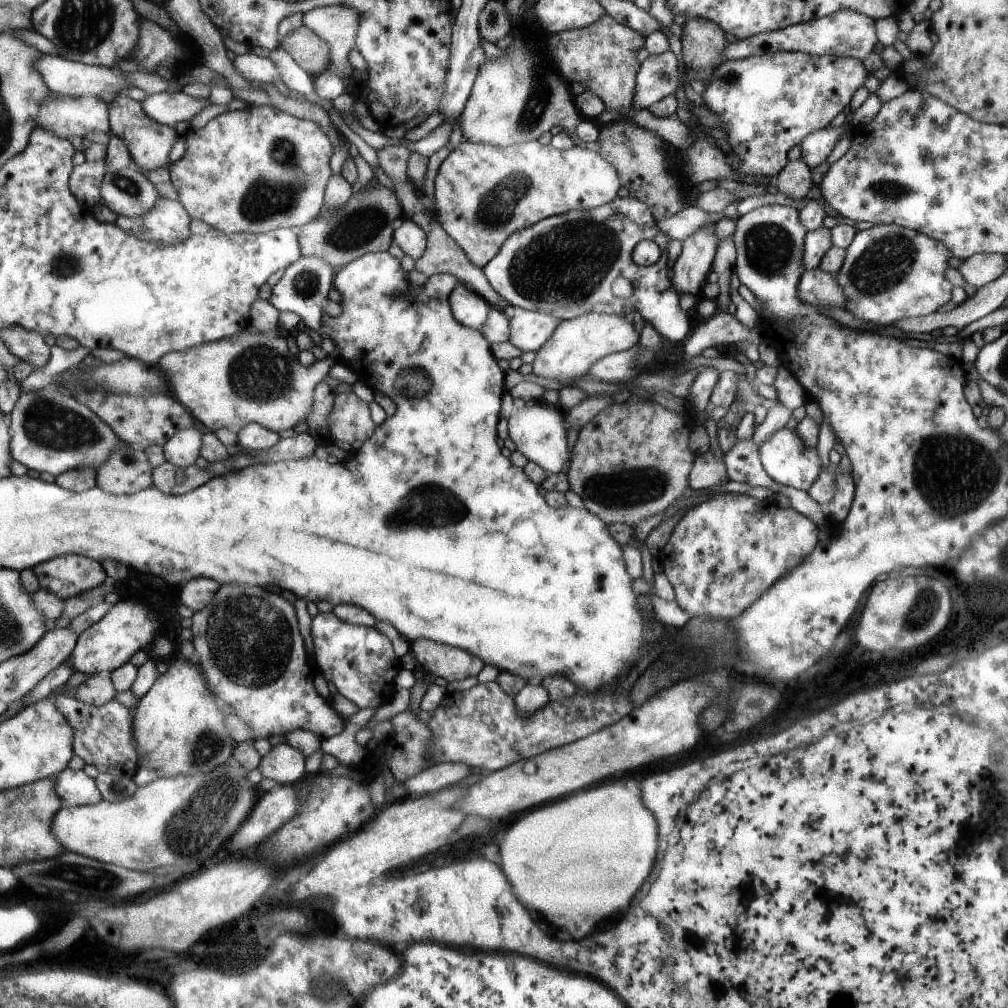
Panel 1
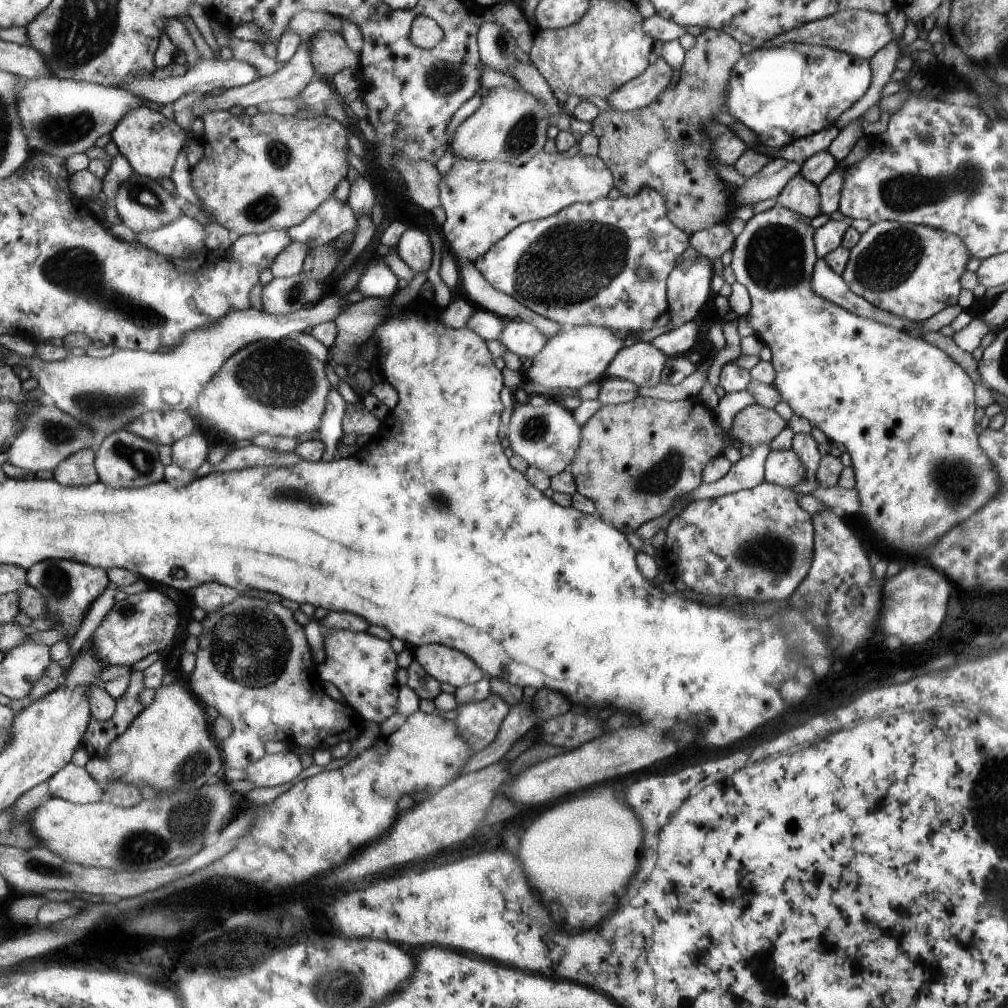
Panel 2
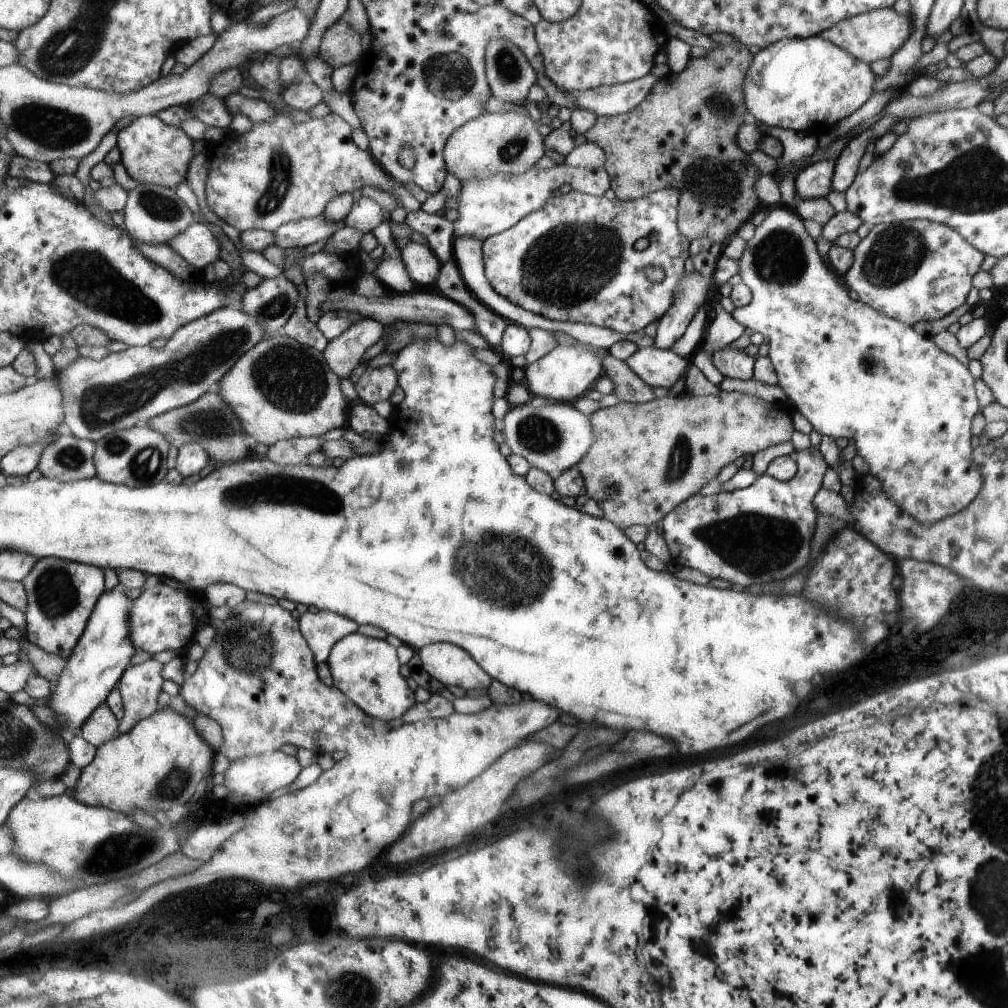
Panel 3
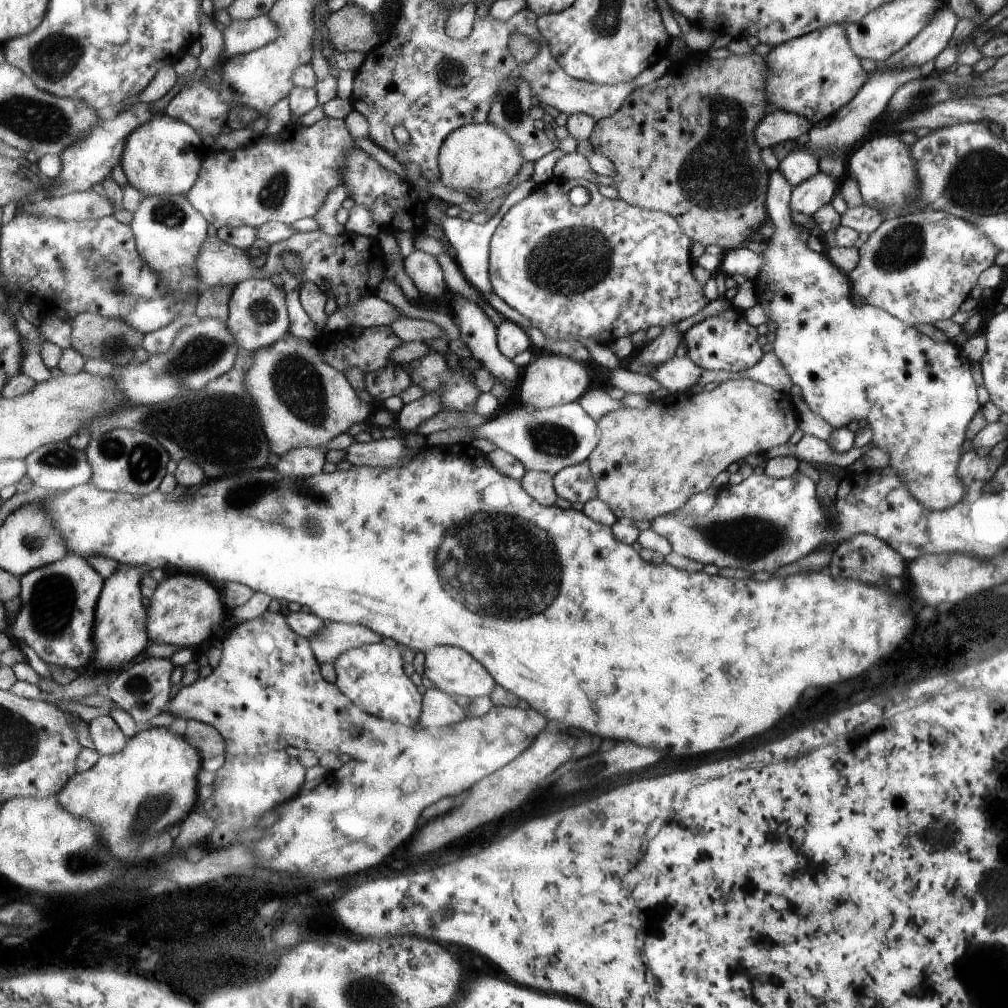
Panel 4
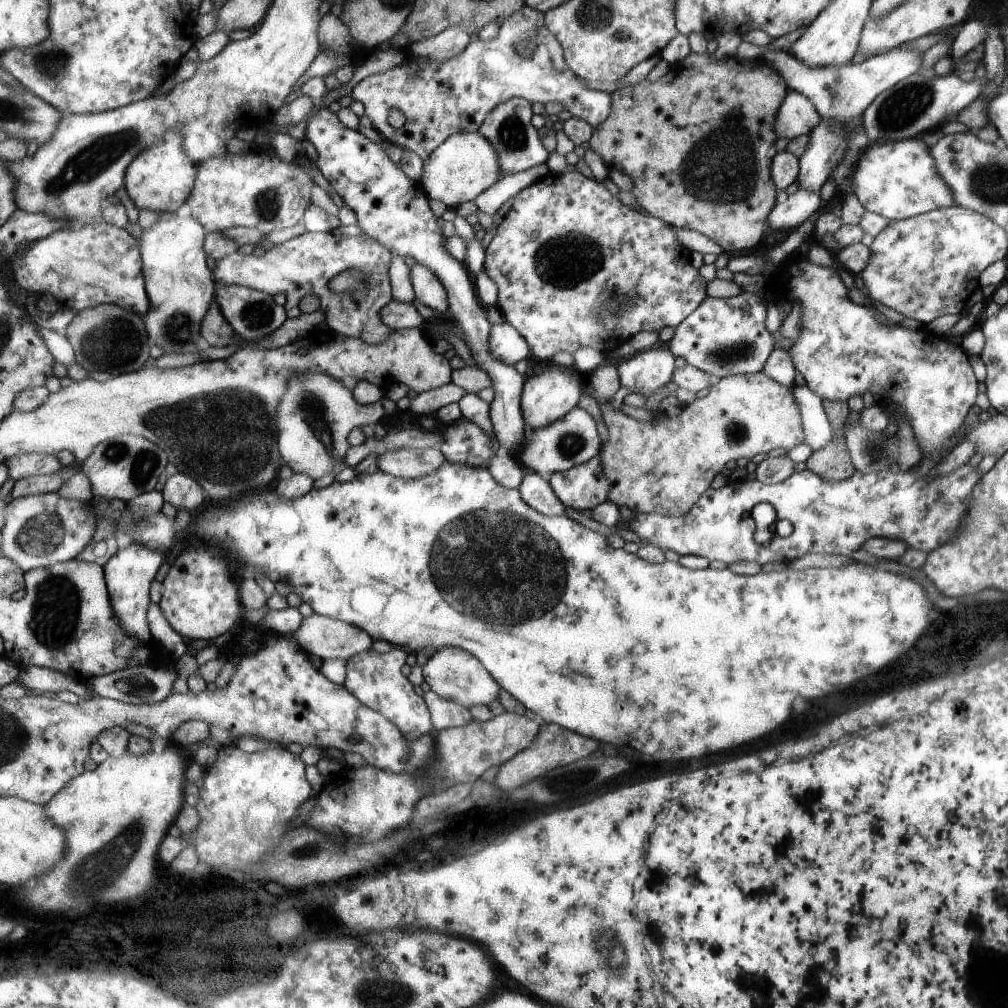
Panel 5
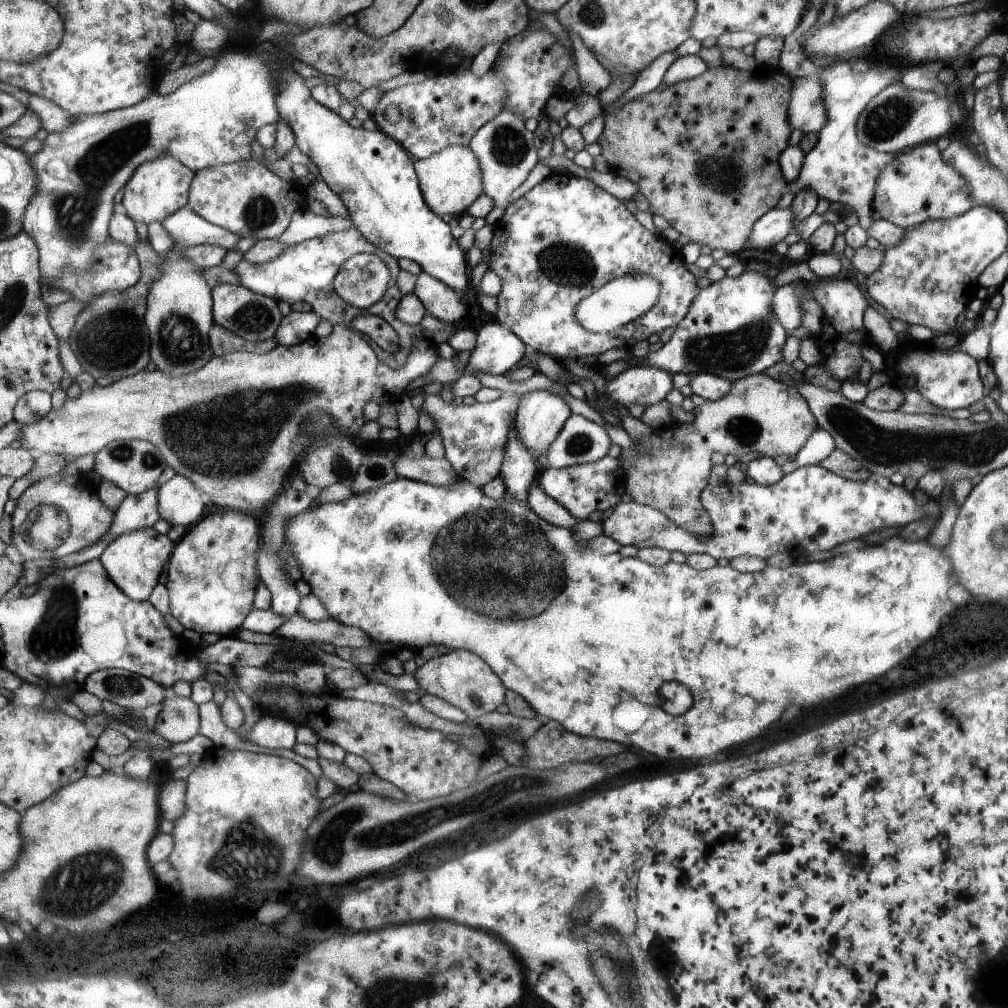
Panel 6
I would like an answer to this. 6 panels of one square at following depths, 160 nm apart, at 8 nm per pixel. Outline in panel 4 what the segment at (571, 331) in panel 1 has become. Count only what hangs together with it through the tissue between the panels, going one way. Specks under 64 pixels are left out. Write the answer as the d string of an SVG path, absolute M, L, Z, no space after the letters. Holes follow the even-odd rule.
M543 354L535 358L527 367L520 370L518 400L521 406L531 404L535 409L545 409L559 404L566 404L571 400L578 400L589 386L587 364L573 360L571 357L558 354Z

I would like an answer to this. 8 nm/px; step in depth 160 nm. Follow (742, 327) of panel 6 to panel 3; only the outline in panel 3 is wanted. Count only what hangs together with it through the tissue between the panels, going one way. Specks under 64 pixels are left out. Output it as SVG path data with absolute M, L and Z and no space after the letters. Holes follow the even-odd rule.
M729 345L722 346L710 354L710 361L721 376L737 380L752 378L754 359L751 355L743 353L741 349L731 349Z

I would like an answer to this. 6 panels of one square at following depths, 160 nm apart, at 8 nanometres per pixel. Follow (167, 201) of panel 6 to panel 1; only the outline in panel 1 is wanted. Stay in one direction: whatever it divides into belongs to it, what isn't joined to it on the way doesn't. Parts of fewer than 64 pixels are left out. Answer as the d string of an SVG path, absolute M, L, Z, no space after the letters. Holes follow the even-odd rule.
M121 95L113 101L111 110L111 125L115 134L119 135L122 145L127 146L132 154L132 160L147 170L154 171L169 166L169 155L180 141L180 134L175 127L157 122L146 113L142 102L134 101L127 95Z

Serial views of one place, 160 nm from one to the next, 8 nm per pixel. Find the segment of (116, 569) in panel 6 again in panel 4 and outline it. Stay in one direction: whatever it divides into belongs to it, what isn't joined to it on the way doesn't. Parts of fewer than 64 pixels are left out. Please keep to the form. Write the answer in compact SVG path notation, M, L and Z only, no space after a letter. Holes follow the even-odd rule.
M120 566L117 574L106 579L100 602L96 607L96 622L93 628L93 642L97 646L92 667L98 671L126 668L137 656L143 654L151 644L147 634L147 608L143 606L141 578L145 574L137 566Z

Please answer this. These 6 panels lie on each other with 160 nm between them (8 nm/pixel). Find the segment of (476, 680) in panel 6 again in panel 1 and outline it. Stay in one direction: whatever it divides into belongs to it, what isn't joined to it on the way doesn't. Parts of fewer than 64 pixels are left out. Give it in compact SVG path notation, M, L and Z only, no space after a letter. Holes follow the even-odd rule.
M420 638L411 642L409 648L425 671L434 677L443 677L447 681L477 676L484 665L477 655L468 650L431 639Z

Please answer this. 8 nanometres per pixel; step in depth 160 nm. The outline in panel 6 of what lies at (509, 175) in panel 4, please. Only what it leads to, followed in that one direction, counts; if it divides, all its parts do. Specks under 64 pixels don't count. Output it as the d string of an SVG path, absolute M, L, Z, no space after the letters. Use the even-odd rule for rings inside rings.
M470 144L447 146L427 159L416 160L415 164L425 202L435 214L441 217L450 214L452 218L460 218L467 213L469 206L472 206L473 202L484 193L481 166Z

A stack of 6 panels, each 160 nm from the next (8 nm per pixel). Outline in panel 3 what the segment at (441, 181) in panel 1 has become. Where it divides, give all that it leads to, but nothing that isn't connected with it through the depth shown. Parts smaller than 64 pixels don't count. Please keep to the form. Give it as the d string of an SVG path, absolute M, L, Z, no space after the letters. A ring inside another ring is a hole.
M561 164L543 170L535 170L532 167L520 175L495 173L479 184L474 179L462 183L463 188L457 198L460 205L457 208L459 218L455 220L456 234L471 235L483 242L488 236L509 228L521 217L544 205L549 197L554 197L561 191L573 189L598 197L610 188L611 179L603 168L590 169Z

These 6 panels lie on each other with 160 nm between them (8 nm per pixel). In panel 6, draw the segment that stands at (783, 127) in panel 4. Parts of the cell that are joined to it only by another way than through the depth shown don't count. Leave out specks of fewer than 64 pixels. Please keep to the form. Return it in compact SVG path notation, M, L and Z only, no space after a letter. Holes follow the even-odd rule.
M795 78L792 80L791 97L788 103L788 123L791 130L799 130L801 134L815 132L817 133L823 122L825 122L825 110L823 104L819 100L819 92L821 92L821 84L807 80L805 78Z

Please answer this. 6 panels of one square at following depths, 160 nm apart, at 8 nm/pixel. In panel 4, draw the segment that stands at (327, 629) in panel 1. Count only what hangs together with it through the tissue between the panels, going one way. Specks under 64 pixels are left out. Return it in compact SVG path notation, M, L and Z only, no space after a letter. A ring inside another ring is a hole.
M382 642L361 644L345 650L335 658L336 683L341 691L369 715L417 728L424 696L407 674L403 672L403 654L396 646Z

